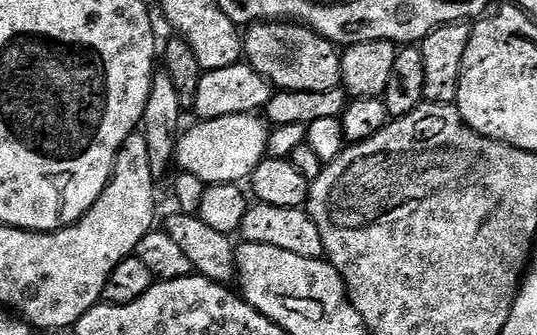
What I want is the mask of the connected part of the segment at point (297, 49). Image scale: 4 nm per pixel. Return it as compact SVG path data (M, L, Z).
M255 23L244 35L244 59L278 91L336 90L342 82L339 48L298 23Z

